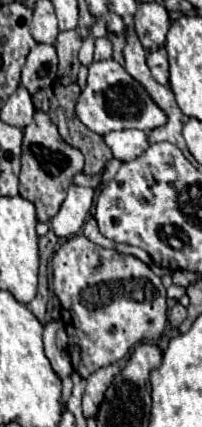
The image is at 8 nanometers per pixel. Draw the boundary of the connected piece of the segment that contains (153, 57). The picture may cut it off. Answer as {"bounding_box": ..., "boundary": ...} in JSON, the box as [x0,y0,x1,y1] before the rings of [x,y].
{"bounding_box":[148,48,168,86],"boundary":[[[164,48],[148,54],[148,68],[150,68],[156,82],[162,82],[164,86],[168,84],[168,58],[166,58]]]}

